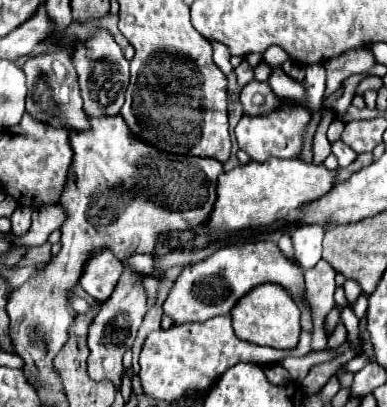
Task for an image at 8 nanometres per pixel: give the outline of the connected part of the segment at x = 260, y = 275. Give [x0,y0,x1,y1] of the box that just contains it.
[164,237,308,323]

